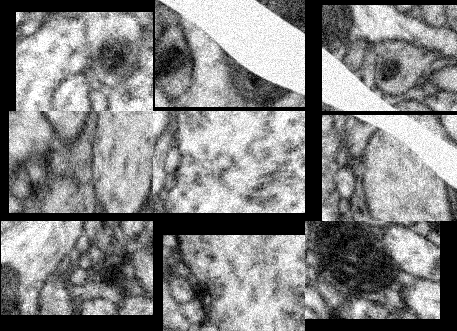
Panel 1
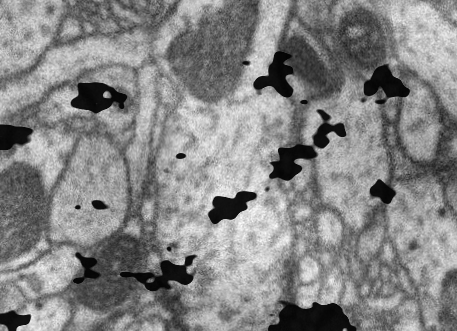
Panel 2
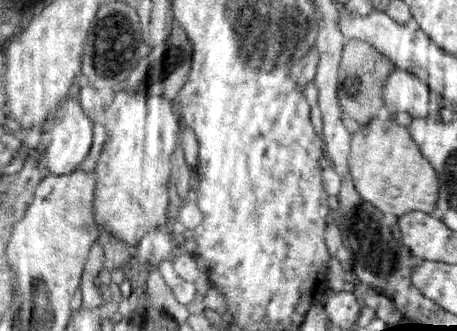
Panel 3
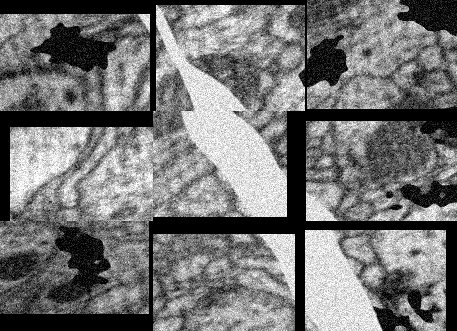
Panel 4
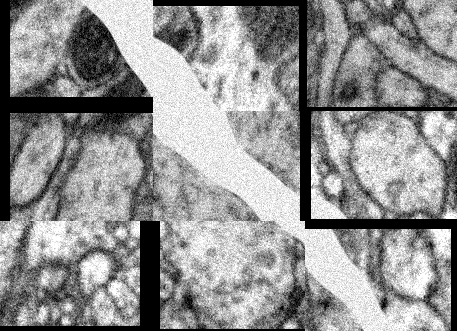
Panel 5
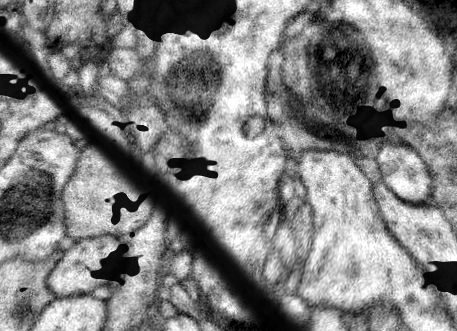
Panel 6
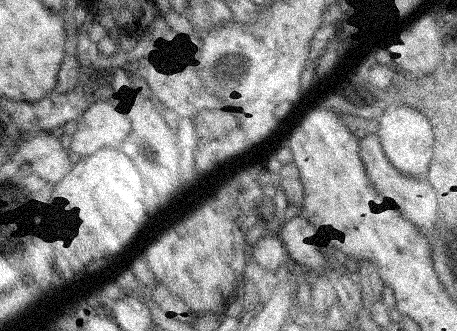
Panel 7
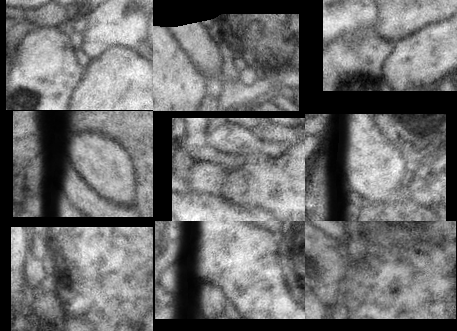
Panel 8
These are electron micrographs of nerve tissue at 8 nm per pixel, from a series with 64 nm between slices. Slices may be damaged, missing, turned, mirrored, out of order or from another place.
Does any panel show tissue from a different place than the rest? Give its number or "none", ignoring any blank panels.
4

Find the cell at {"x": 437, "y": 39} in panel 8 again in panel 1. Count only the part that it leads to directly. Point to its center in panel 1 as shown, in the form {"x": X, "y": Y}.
{"x": 419, "y": 257}

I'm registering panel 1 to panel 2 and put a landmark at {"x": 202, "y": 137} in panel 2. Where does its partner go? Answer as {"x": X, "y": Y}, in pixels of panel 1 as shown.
{"x": 272, "y": 128}

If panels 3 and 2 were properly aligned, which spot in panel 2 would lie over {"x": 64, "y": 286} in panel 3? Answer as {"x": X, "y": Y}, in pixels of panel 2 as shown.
{"x": 428, "y": 289}

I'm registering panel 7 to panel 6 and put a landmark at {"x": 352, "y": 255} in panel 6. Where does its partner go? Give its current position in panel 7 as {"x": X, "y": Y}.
{"x": 340, "y": 199}

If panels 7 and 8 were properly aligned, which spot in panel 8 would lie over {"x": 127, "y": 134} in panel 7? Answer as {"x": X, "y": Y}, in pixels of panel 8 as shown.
{"x": 138, "y": 32}

